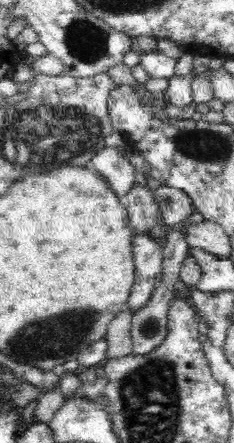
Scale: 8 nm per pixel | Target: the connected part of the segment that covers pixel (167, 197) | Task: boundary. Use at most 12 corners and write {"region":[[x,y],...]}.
{"region":[[162,185],[153,191],[158,214],[168,226],[195,210],[182,190]]}

